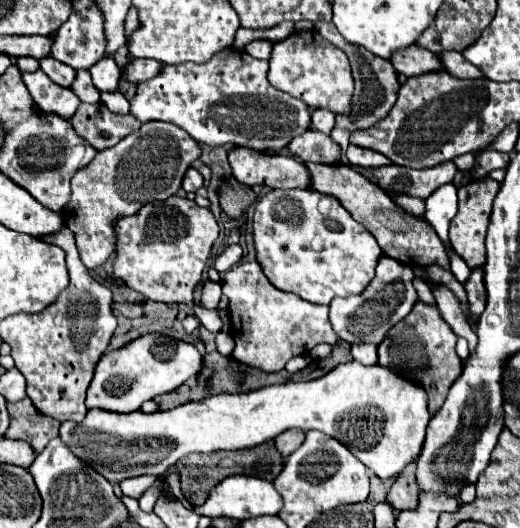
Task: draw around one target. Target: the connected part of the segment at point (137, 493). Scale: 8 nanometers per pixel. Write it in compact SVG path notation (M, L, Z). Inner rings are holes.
M132 477L132 479L126 479L120 483L122 487L122 493L128 495L128 497L142 497L142 493L146 489L150 489L154 483L156 483L158 477Z

